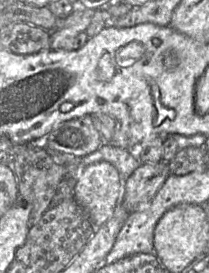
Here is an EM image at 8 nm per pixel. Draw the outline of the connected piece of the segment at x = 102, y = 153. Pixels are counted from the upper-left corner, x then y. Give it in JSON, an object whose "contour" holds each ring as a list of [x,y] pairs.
{"contour":[[[102,144],[95,152],[84,156],[82,168],[86,165],[106,161],[111,163],[119,172],[122,180],[126,180],[142,162],[128,149]]]}

